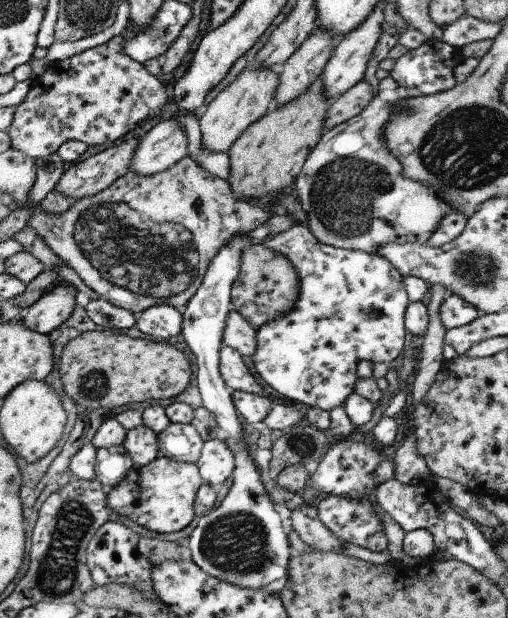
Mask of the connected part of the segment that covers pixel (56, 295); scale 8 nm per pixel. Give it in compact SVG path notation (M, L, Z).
M58 281L52 289L44 292L34 304L24 310L22 324L28 330L46 335L60 328L74 310L75 292L72 286Z

